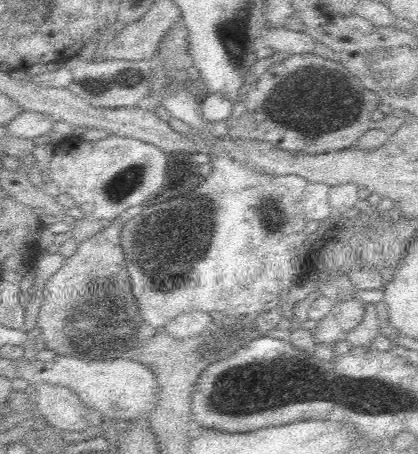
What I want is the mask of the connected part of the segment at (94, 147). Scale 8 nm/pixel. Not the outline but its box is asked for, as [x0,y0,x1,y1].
[50,136,168,220]

